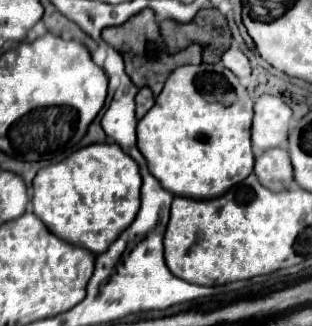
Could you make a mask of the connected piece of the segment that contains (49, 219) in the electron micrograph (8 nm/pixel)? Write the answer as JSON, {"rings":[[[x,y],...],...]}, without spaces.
{"rings":[[[94,143],[38,171],[34,177],[32,213],[56,237],[98,255],[136,219],[140,209],[140,185],[138,165],[130,155],[116,143]]]}

